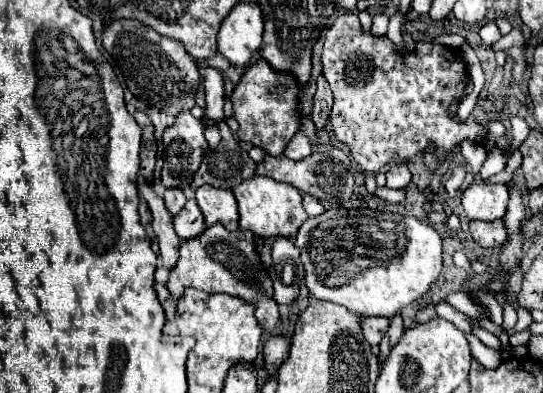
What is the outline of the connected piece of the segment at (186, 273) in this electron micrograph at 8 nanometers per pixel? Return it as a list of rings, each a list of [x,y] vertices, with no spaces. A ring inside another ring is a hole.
[[[222,224],[208,226],[200,236],[182,240],[178,264],[170,270],[170,280],[166,288],[178,300],[184,294],[184,288],[196,288],[204,292],[228,292],[256,304],[258,322],[266,332],[278,332],[282,328],[282,318],[278,304],[272,298],[272,280],[262,268],[260,258],[254,250],[254,234],[248,230],[228,232]],[[210,244],[210,250],[208,250]]]

